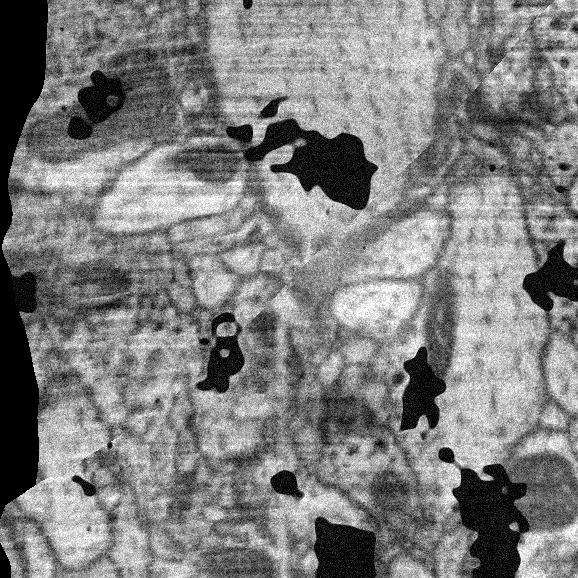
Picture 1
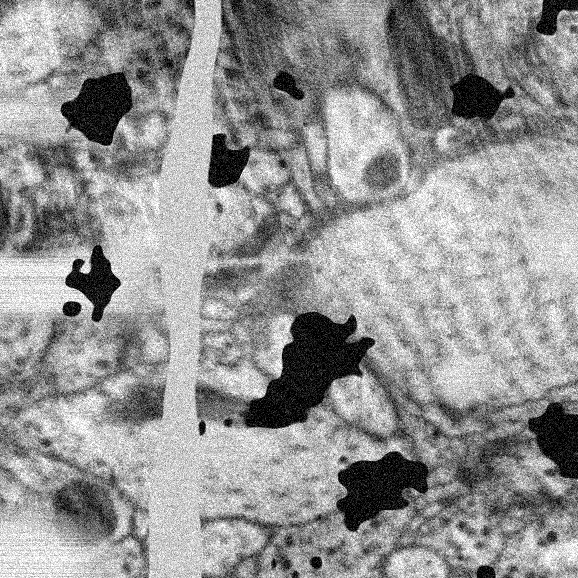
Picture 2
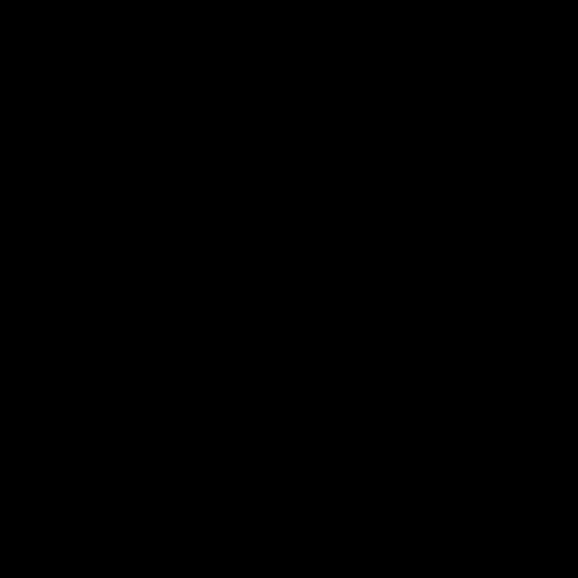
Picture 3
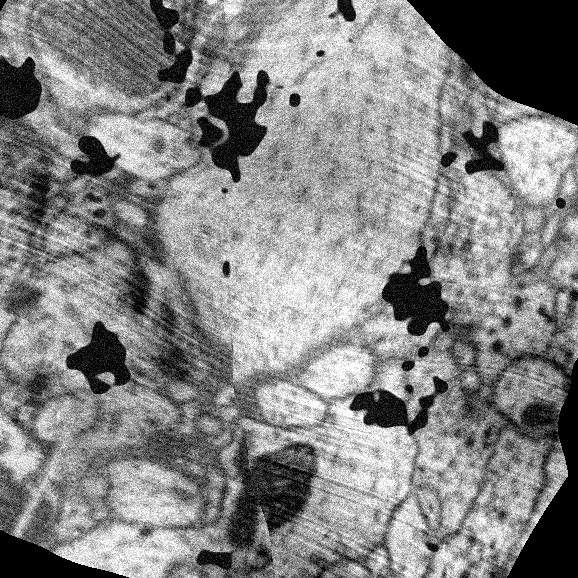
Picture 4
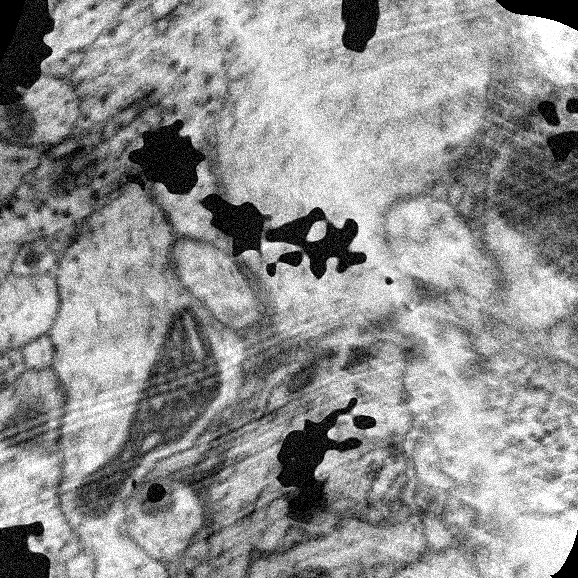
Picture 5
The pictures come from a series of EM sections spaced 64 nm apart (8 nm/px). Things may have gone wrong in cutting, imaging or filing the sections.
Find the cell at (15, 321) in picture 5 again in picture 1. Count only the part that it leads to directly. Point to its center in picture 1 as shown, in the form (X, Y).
(567, 383)

